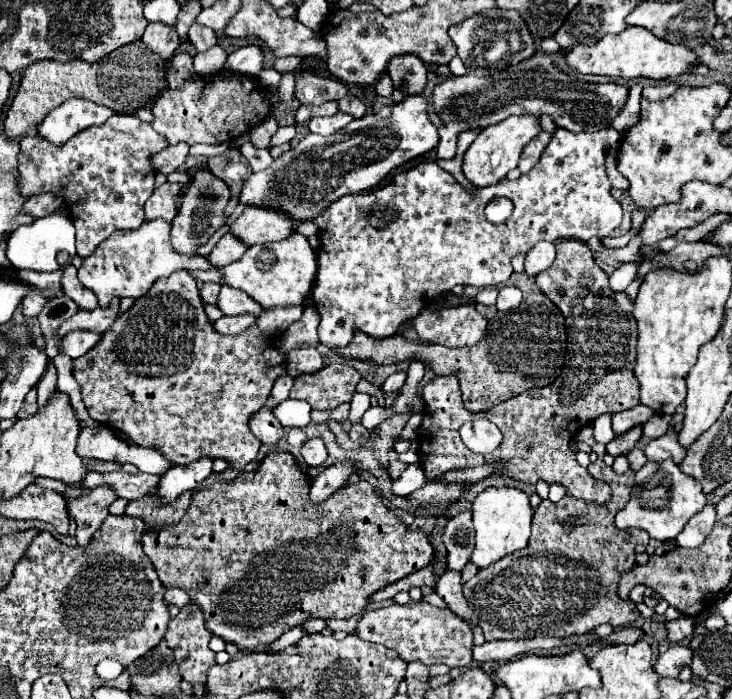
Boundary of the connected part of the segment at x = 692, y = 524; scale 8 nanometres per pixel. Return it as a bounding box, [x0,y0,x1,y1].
[675,506,715,548]

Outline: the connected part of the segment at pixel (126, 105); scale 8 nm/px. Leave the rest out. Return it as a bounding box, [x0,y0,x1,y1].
[5,46,167,138]

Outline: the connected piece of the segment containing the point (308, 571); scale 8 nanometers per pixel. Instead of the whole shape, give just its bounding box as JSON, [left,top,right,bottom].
[143,452,433,650]

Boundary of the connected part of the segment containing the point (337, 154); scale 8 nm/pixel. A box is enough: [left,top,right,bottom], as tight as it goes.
[239,96,437,222]

